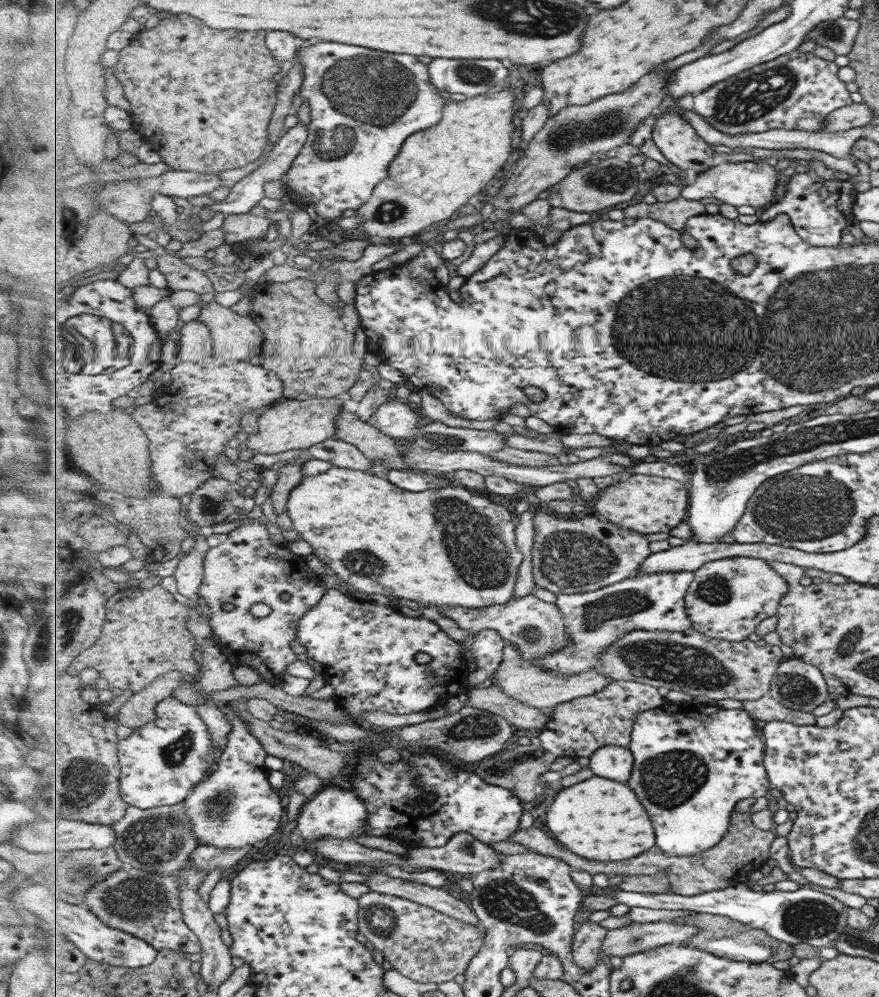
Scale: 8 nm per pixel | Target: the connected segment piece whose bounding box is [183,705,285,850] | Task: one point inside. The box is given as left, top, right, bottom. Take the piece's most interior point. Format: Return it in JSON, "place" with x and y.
{"place":[235,807]}

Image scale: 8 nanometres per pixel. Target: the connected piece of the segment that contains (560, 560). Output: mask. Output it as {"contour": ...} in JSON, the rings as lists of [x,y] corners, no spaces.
{"contour":[[[544,506],[537,508],[533,514],[532,578],[535,585],[551,591],[556,596],[559,594],[593,592],[594,590],[604,589],[609,585],[616,585],[635,575],[640,570],[644,560],[652,555],[649,540],[645,538],[645,534],[625,526],[619,526],[597,515],[585,516],[579,518],[579,520],[563,518],[557,514],[552,514]]]}

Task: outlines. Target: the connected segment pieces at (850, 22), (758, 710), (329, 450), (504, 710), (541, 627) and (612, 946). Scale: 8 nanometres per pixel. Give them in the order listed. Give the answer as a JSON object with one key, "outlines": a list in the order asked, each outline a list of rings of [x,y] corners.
{"outlines":[[[[839,18],[825,21],[816,26],[806,38],[815,46],[827,46],[835,55],[846,55],[852,47],[853,39],[859,30],[857,19]]],[[[769,694],[759,700],[742,701],[742,708],[761,723],[787,721],[801,726],[809,726],[816,723],[816,718],[810,712],[787,708],[787,706],[783,706],[781,702],[775,700]]],[[[334,437],[307,449],[310,459],[327,460],[334,467],[361,471],[371,469],[371,459],[358,446]]],[[[489,682],[468,691],[467,706],[488,710],[506,718],[517,732],[543,729],[548,718],[542,709],[510,697],[499,685]]],[[[533,592],[524,597],[513,598],[505,604],[483,608],[480,612],[464,607],[436,607],[437,610],[443,613],[444,617],[453,620],[458,628],[471,631],[474,638],[480,630],[498,630],[505,640],[518,646],[525,660],[534,661],[538,664],[548,654],[572,644],[572,638],[568,635],[565,619],[559,608],[557,608],[557,604],[543,602],[543,600],[533,595]]],[[[655,921],[650,923],[629,923],[625,928],[610,930],[605,937],[602,951],[609,957],[627,958],[647,950],[661,948],[666,945],[682,945],[702,930],[675,921]]]]}

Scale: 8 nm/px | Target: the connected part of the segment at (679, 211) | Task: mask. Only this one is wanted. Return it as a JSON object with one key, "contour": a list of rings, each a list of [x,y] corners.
{"contour":[[[683,197],[671,202],[659,202],[657,204],[637,203],[628,205],[624,209],[625,218],[653,218],[660,219],[661,222],[683,232],[683,242],[687,248],[694,250],[696,240],[684,232],[687,221],[695,215],[704,215],[707,213],[706,205],[701,204],[699,200],[687,200]]]}

